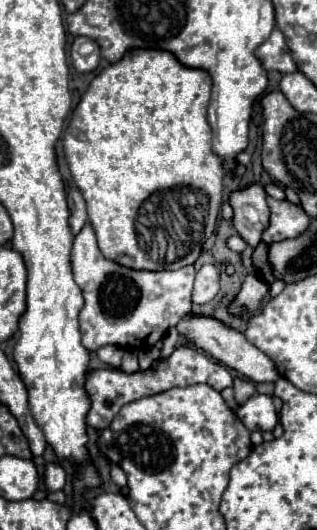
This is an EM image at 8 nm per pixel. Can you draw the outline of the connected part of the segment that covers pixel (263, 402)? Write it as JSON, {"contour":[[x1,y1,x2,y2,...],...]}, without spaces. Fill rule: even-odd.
{"contour":[[254,394,236,410,236,416,248,430,274,430,274,426,278,424,278,414,274,410,272,398,264,394]]}

